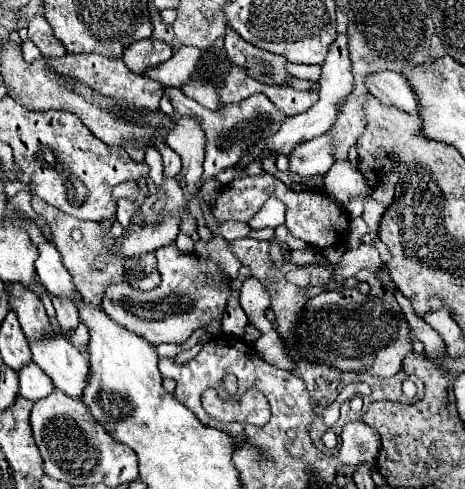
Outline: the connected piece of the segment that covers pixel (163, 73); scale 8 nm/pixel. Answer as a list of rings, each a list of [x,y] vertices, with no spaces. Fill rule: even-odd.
[[[179,47],[173,57],[157,67],[143,71],[145,77],[159,81],[163,87],[183,87],[193,79],[201,59],[201,49],[197,47]]]

